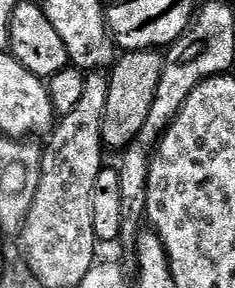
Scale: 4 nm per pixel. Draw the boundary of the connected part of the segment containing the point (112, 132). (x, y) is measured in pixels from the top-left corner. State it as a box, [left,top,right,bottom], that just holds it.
[101,50,163,151]

